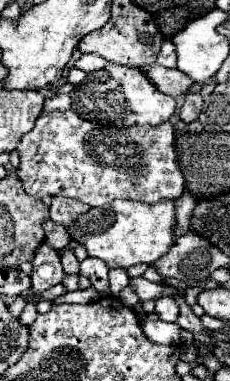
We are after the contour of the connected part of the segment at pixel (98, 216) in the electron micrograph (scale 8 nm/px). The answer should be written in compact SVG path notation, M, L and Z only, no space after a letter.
M174 198L160 200L156 204L146 204L140 200L114 200L102 208L90 208L88 214L84 214L70 230L70 236L86 246L88 256L104 260L108 268L130 268L142 262L154 264L160 256L164 256L174 240L174 228Z

